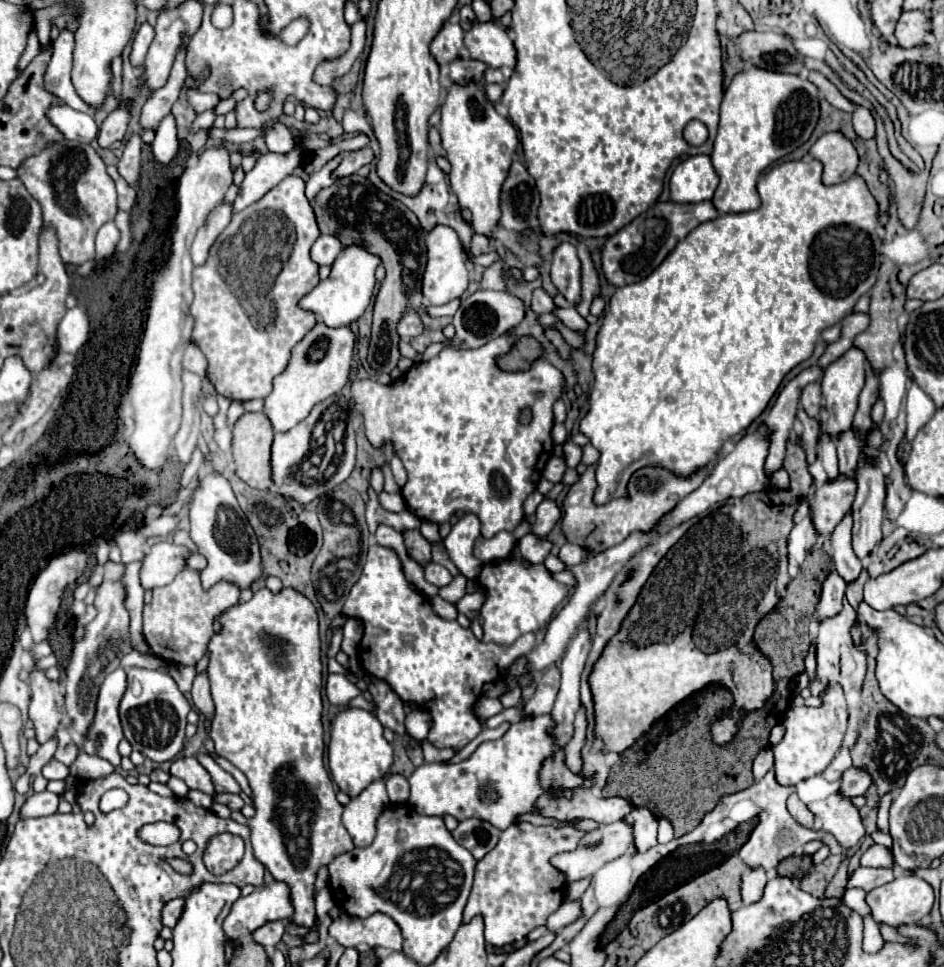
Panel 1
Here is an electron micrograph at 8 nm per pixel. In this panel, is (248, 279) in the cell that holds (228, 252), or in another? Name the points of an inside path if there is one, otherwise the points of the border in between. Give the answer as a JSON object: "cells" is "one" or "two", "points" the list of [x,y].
{"cells":"one","points":[[239,266]]}

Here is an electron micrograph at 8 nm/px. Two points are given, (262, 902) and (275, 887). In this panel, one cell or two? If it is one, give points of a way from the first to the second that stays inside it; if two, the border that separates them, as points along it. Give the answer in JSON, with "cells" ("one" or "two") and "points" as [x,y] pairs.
{"cells":"one","points":[[271,897]]}

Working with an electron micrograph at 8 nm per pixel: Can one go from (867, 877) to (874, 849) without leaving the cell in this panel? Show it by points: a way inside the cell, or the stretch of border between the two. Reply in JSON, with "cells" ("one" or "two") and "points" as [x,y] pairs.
{"cells":"two","points":[[861,865],[863,865],[864,867],[871,868],[884,868],[891,871]]}

